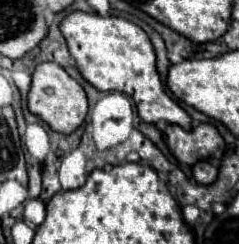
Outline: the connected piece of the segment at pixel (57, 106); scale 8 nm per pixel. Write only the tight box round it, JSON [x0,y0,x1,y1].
[29,61,87,135]

